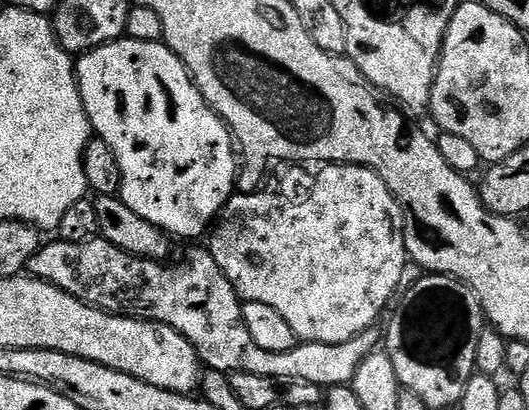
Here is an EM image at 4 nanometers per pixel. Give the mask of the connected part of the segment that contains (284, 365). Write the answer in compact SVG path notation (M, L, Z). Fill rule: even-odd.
M101 236L94 238L93 240L89 240L88 242L82 242L81 244L73 244L72 242L64 242L62 240L54 240L54 241L55 242L49 243L48 246L47 243L40 245L40 248L37 251L37 253L35 253L32 256L32 258L29 260L29 264L27 265L26 268L26 273L30 275L30 277L40 278L40 280L42 280L43 282L48 282L49 284L53 284L57 288L61 288L65 292L69 292L69 296L73 296L77 300L81 300L82 302L87 303L87 305L89 306L96 306L96 308L98 308L99 310L105 310L109 314L121 314L125 318L144 318L146 322L160 322L161 324L165 324L169 328L173 328L177 332L181 332L181 336L185 336L185 340L189 340L189 344L193 344L193 348L197 352L197 356L199 357L200 363L202 363L204 367L210 368L212 370L226 370L228 372L249 372L253 376L265 376L266 378L277 378L280 380L294 380L296 382L308 382L309 384L313 384L314 386L321 386L324 388L329 386L350 386L351 381L353 380L353 376L357 376L357 368L361 368L361 360L365 360L365 356L369 356L370 354L376 353L378 346L375 345L377 345L378 342L380 345L381 342L380 331L378 334L377 332L378 329L372 328L370 330L366 330L365 332L361 332L357 336L353 336L353 340L345 340L341 344L321 344L320 342L303 342L302 344L296 345L295 349L290 350L289 352L265 352L261 348L257 348L257 344L253 344L253 340L249 336L249 328L245 328L245 320L243 319L243 302L241 301L237 291L235 291L235 289L233 288L233 284L229 284L229 280L225 276L225 272L221 272L221 268L217 268L217 260L213 260L213 256L211 255L210 249L203 248L203 250L191 250L188 252L187 259L185 259L184 262L179 262L176 264L176 266L167 266L171 264L164 264L163 262L152 262L150 258L139 258L135 254L130 254L129 252L125 252L121 248L117 248L117 244L113 244L112 242L110 242L109 240L105 240Z

